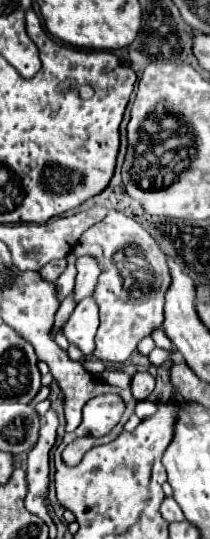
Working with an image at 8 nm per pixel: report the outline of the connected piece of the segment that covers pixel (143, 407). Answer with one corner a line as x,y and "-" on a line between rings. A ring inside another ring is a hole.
139,401
137,403
137,407
135,407
135,415
139,417
139,419
147,419
149,415
155,415
157,413
157,405
153,403
153,401

